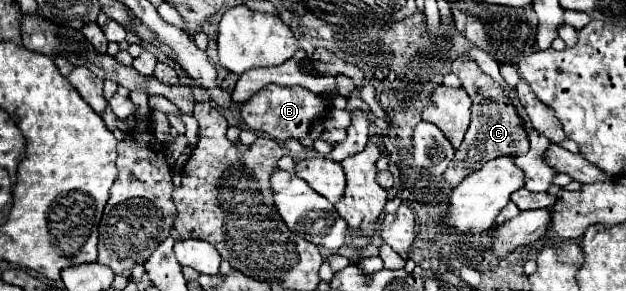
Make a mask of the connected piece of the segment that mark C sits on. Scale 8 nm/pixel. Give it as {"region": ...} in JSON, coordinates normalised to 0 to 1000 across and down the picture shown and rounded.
{"region":[[[733,192],[724,213],[720,241],[740,282],[740,302],[746,309],[746,323],[756,344],[756,385],[752,385],[749,447],[746,447],[733,515],[727,522],[727,536],[724,536],[717,577],[711,584],[711,605],[708,605],[714,619],[714,632],[724,646],[743,605],[749,605],[752,591],[765,584],[772,564],[778,564],[781,550],[788,550],[794,536],[816,536],[816,529],[842,522],[845,481],[842,481],[842,454],[839,454],[835,412],[829,405],[823,364],[807,330],[804,302],[794,282],[788,282],[784,261],[772,254],[765,241],[765,227],[756,206],[749,206],[746,192]]]}

